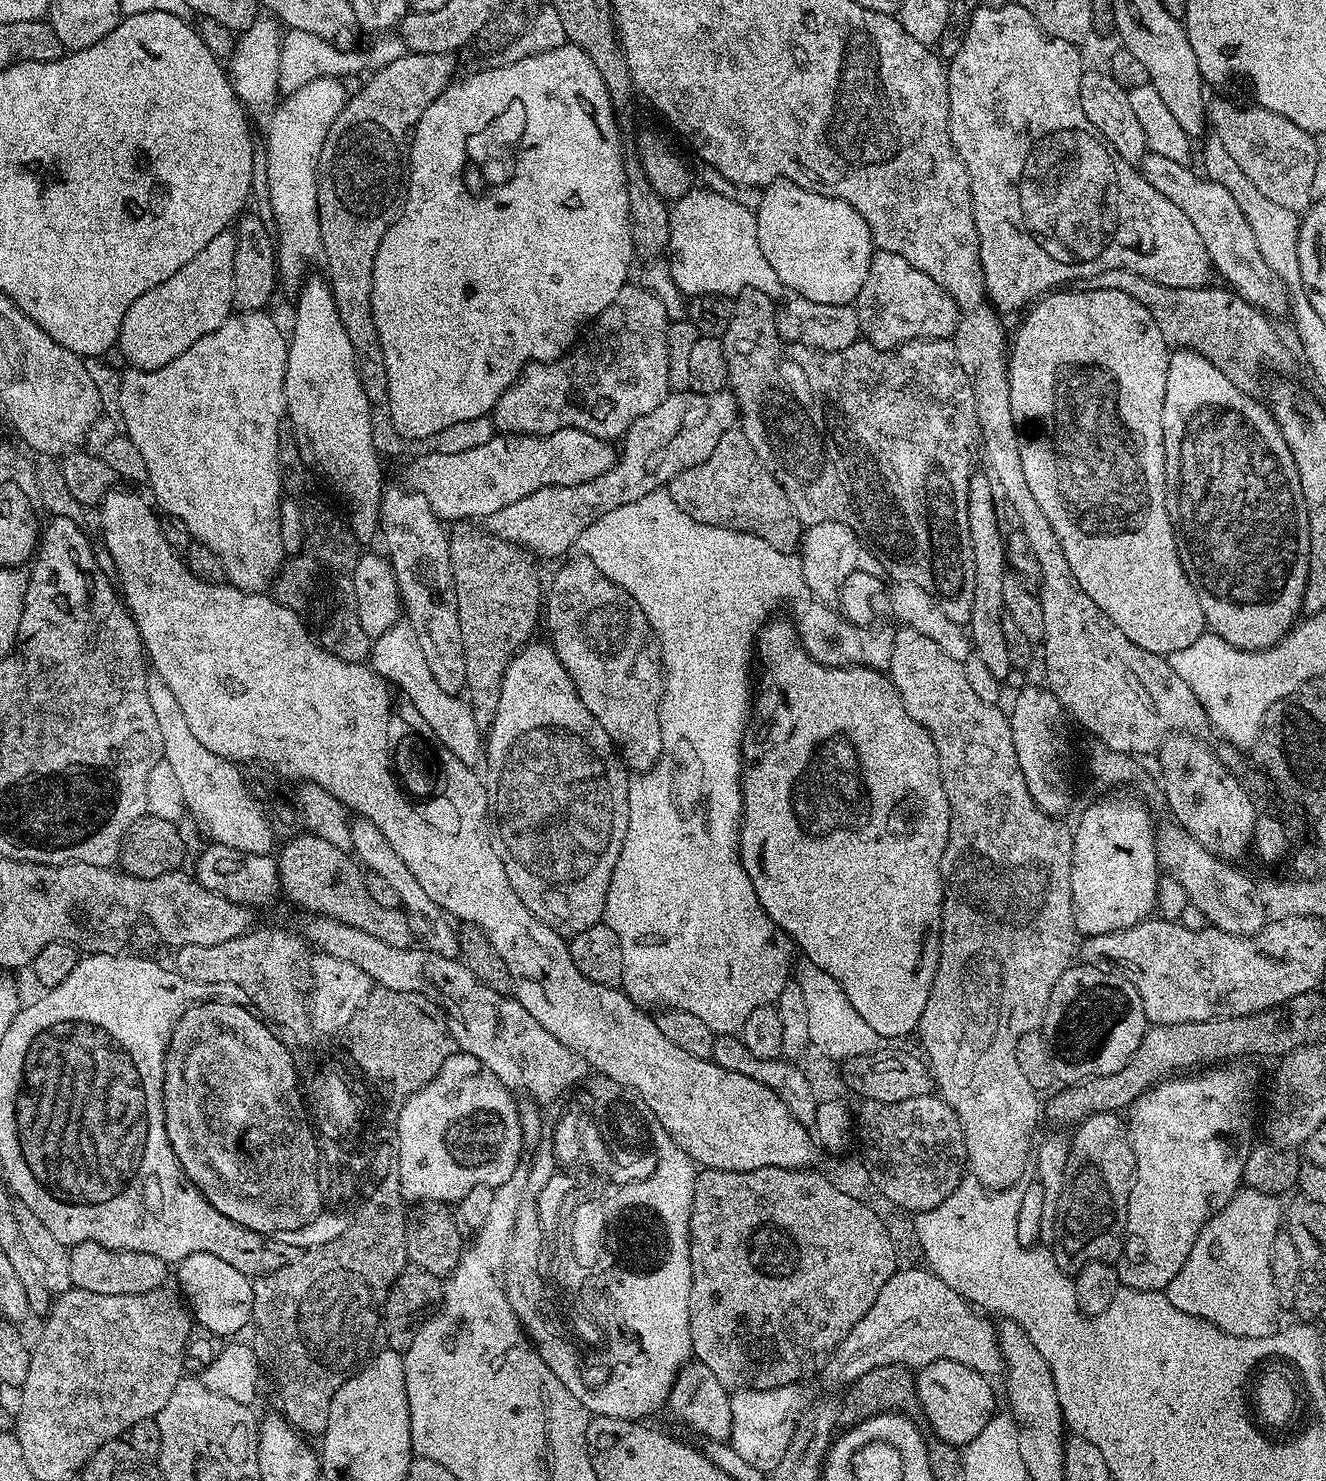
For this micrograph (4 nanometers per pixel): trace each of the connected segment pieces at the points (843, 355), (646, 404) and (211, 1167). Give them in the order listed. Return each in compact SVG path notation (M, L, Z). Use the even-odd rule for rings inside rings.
M744 288L735 293L733 316L722 337L724 357L728 363L728 378L730 391L736 397L738 409L738 424L749 439L754 452L761 462L769 468L770 474L781 484L782 490L790 500L794 514L802 525L821 524L822 522L842 522L864 541L876 561L884 567L884 576L898 584L913 584L922 586L926 594L930 594L942 606L946 618L950 622L968 625L970 622L970 606L974 606L974 554L970 550L970 522L967 518L968 481L973 475L972 450L978 442L972 438L972 428L968 428L968 396L974 396L974 390L960 392L960 388L971 388L967 384L956 384L956 400L940 400L940 368L948 368L948 372L956 372L956 364L952 360L940 360L936 352L940 348L948 348L947 340L909 340L896 348L878 348L865 340L859 340L838 352L818 351L816 348L806 347L800 341L789 341L786 344L784 337L778 334L776 325L777 305L773 297L762 294L762 290ZM950 402L958 404L956 418L952 416ZM936 432L944 432L938 438L956 440L956 448L942 448L936 446Z
M636 282L625 284L622 290L618 290L618 298L614 298L614 302L610 302L610 306L606 306L606 310L602 310L602 314L592 321L587 331L577 339L576 343L559 360L552 360L549 364L529 364L521 372L519 380L515 380L502 394L502 398L498 398L496 407L490 413L497 433L518 436L549 436L551 432L557 432L563 428L577 428L578 430L586 430L586 434L594 434L603 440L615 441L617 438L623 437L633 422L646 414L650 414L650 410L654 410L654 406L658 406L670 395L668 387L668 351L666 350L666 334L668 333L669 323L670 313L666 311L664 303L653 292L648 291L647 288Z
M209 1000L193 1004L182 1017L177 1020L179 1027L176 1029L175 1040L172 1040L172 1052L169 1052L168 1067L164 1069L164 1121L166 1122L166 1134L170 1138L170 1146L178 1158L180 1168L186 1174L186 1178L195 1188L218 1210L218 1214L226 1214L230 1222L238 1222L246 1230L260 1232L269 1238L276 1234L272 1228L296 1228L296 1224L304 1224L312 1212L316 1212L316 1156L312 1152L312 1140L308 1140L308 1128L300 1126L296 1108L298 1108L297 1095L284 1094L284 1076L278 1074L278 1080L274 1082L276 1074L266 1074L266 1062L264 1054L258 1048L258 1038L264 1038L264 1032L269 1025L255 1011L242 1005L227 1004L224 1000Z

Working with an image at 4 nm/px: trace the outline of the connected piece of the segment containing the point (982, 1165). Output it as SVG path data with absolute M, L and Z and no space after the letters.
M900 626L897 629L894 632L890 666L886 672L902 698L902 706L906 706L906 714L910 714L910 718L914 718L914 722L922 725L930 734L930 738L934 738L934 750L938 750L942 786L946 786L946 798L950 802L952 811L950 834L946 842L944 857L940 863L940 873L944 879L940 957L938 958L938 970L930 986L926 1008L922 1011L918 1035L920 1034L920 1040L924 1043L925 1053L923 1052L923 1055L932 1073L935 1091L940 1099L954 1110L954 1114L958 1114L958 1122L966 1138L967 1167L971 1175L989 1190L1010 1188L1021 1183L1020 1175L1023 1174L1027 1164L1029 1167L1030 1157L1034 1152L1032 1135L1036 1132L1036 1123L1042 1120L1042 1100L1036 1097L1039 1096L1037 1089L1032 1088L1030 1082L1026 1082L1026 1077L1022 1075L1022 1069L1018 1066L1018 1058L1014 1058L1014 1050L1022 1034L1037 1031L1043 1025L1046 1006L1050 1002L1050 990L1054 990L1054 982L1062 978L1062 974L1073 963L1078 952L1078 933L1072 913L1072 838L1074 832L1069 825L1067 828L1066 825L1060 824L1064 822L1057 817L1044 812L1034 802L1034 798L1030 798L1030 790L1026 790L1026 778L1022 778L1022 770L1018 766L1018 754L1014 754L1014 738L1008 725L1007 715L1003 711L1000 713L1001 709L997 705L982 702L982 698L974 694L970 681L966 679L963 663L950 658L950 654L946 654L946 650L942 650L942 646L934 642L934 638L926 638L913 628Z

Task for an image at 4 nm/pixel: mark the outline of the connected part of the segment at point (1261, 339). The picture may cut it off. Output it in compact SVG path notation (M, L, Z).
M1106 270L1097 276L1087 276L1082 284L1090 290L1118 290L1142 302L1142 306L1150 310L1150 318L1158 322L1158 330L1162 330L1162 338L1169 346L1176 350L1189 348L1202 354L1202 358L1214 362L1214 366L1243 392L1257 391L1255 388L1260 384L1264 368L1280 368L1289 363L1288 351L1278 342L1269 317L1227 286L1171 288L1142 278L1142 274L1134 274L1134 270Z

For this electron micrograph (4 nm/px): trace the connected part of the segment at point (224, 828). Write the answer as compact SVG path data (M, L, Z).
M149 675L146 694L150 697L150 707L154 710L154 718L158 722L158 731L162 733L162 746L164 747L162 759L170 762L174 774L178 777L187 815L189 817L192 815L212 835L211 839L215 843L222 846L234 846L234 850L242 850L250 854L265 855L264 832L266 836L266 821L264 811L261 810L256 799L252 797L250 784L244 781L243 774L236 769L239 767L233 761L214 754L214 750L206 750L206 746L202 746L202 742L198 742L198 738L194 738L193 732L190 731L190 725L186 722L186 714L182 714L182 706L178 702L178 698L174 698L170 686L166 686L166 682L162 682L160 676Z

